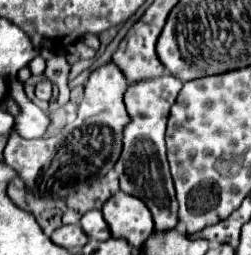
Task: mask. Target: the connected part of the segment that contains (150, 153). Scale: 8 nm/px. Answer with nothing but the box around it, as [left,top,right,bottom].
[114,76,182,232]

